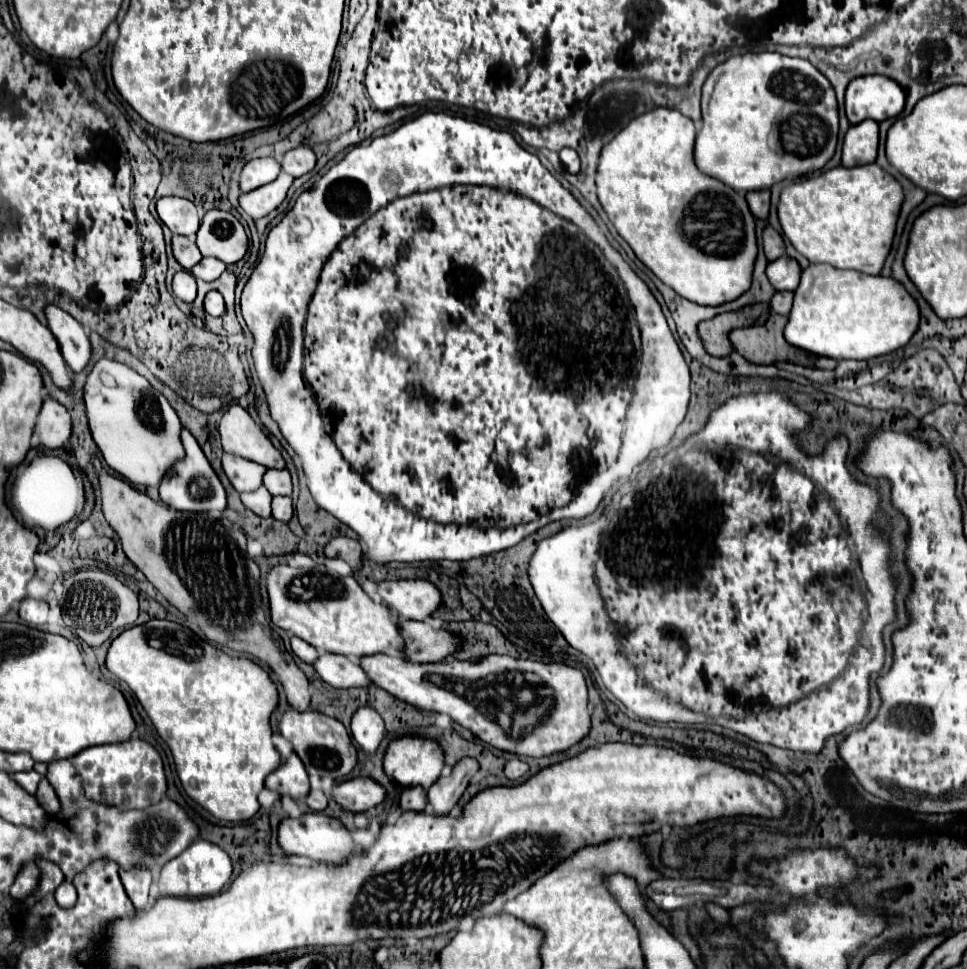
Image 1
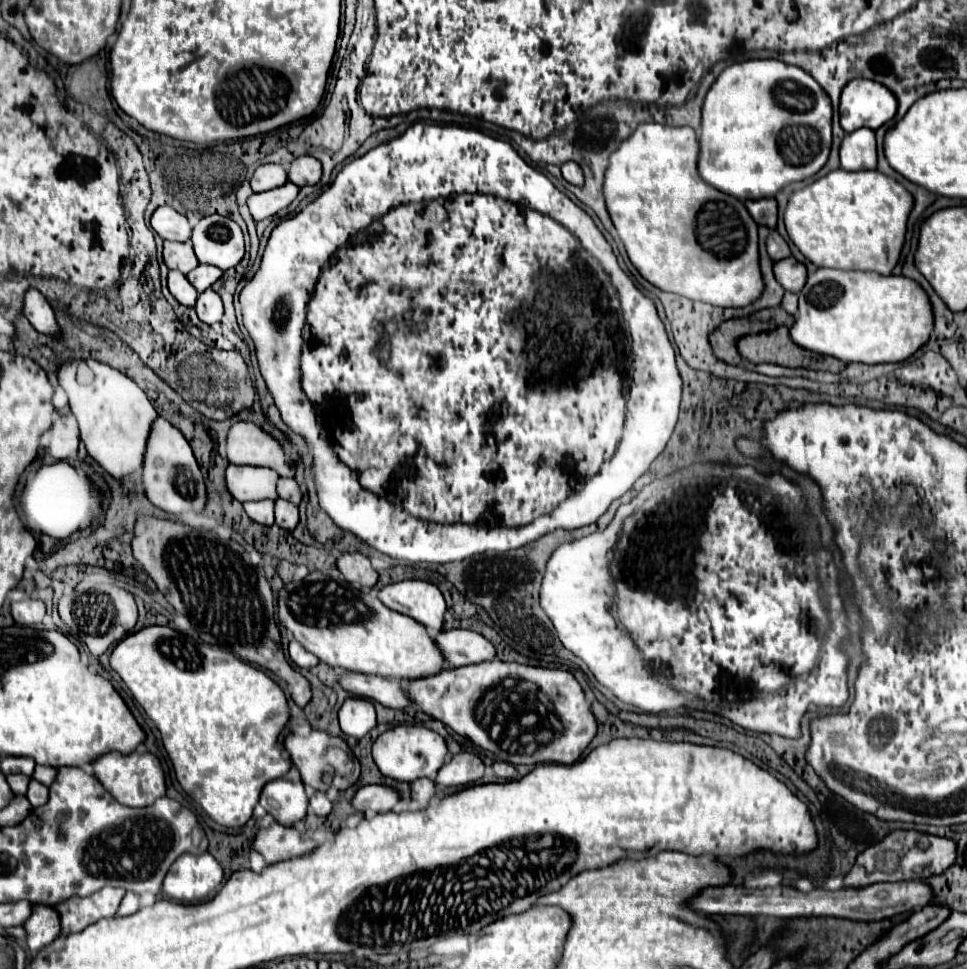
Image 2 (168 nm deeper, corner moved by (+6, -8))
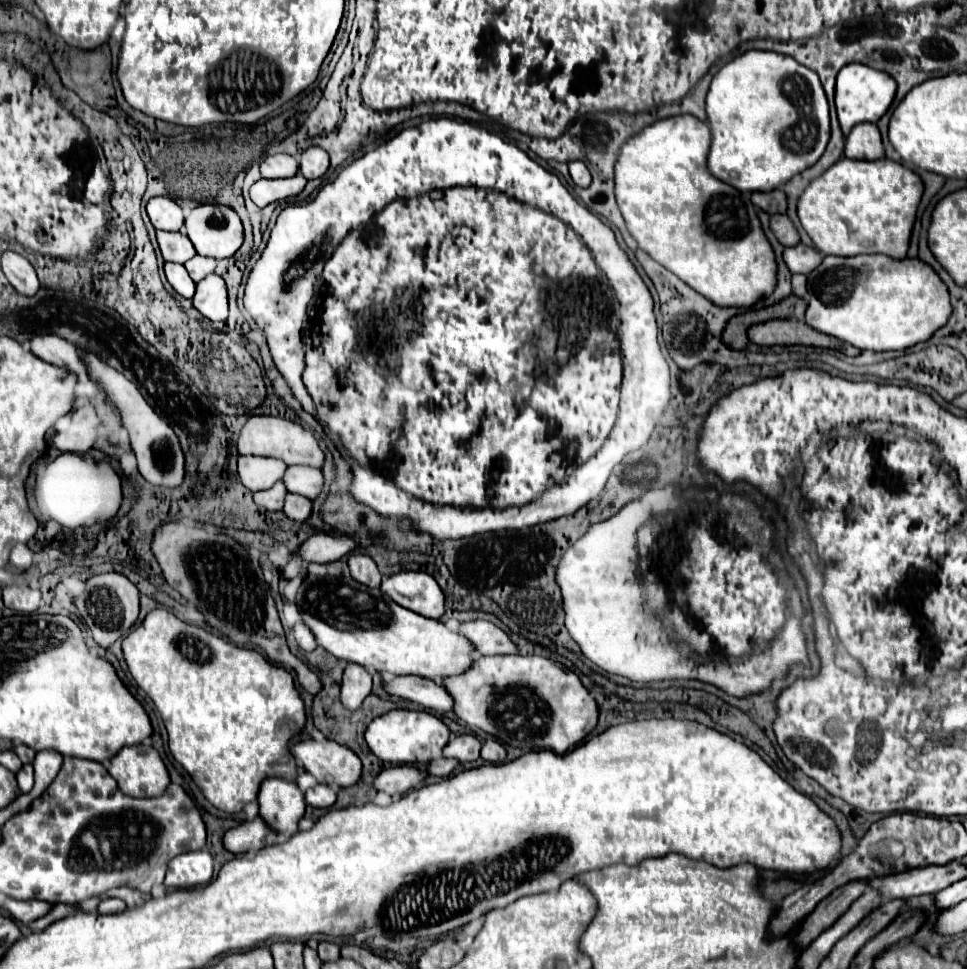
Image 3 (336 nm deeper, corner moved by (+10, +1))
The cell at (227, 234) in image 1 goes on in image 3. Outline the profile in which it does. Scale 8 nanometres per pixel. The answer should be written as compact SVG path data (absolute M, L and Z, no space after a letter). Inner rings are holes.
M204 204L186 216L186 234L200 256L230 258L242 246L244 228L238 214L222 204Z

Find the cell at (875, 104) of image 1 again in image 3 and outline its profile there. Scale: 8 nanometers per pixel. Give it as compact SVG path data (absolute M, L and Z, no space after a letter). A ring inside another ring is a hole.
M846 64L838 72L838 80L836 80L836 110L838 110L842 134L848 136L856 124L878 122L890 108L894 94L896 94L896 82L890 74L874 70L864 64Z

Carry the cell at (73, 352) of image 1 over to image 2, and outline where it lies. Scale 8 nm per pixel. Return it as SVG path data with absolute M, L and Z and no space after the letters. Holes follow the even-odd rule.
M30 289L24 295L24 317L38 333L48 335L52 339L62 339L62 327L58 327L54 311L40 291Z

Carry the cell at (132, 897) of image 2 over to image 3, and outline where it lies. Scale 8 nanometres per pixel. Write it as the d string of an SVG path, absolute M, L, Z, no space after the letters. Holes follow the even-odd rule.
M120 898L102 900L100 906L98 906L98 914L118 914L118 912L124 912L124 910L126 910L126 904Z

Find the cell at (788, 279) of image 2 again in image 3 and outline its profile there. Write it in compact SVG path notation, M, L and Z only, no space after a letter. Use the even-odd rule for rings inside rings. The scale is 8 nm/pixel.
M796 244L792 248L784 250L784 262L788 264L792 274L810 274L820 262L822 262L820 250L806 244Z

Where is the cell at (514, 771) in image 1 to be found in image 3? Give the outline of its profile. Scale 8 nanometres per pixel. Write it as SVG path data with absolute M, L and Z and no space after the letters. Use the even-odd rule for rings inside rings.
M488 738L488 740L482 744L480 756L482 756L486 762L500 764L500 762L506 760L506 750L504 750L504 746L502 746L496 738Z

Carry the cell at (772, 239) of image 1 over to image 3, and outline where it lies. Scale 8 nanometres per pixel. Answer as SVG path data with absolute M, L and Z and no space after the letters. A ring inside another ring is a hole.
M774 214L770 218L770 228L784 246L794 246L800 242L800 234L786 214Z

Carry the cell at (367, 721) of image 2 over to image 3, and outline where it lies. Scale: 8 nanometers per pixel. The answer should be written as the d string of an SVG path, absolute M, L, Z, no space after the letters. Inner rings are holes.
M350 662L344 668L344 680L342 680L342 704L348 710L356 710L362 700L370 694L372 690L372 674L360 666Z

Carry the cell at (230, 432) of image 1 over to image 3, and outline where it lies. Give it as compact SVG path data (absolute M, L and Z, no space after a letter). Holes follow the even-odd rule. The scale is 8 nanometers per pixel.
M252 416L240 432L238 452L240 454L280 458L288 466L304 464L304 466L322 468L322 464L324 464L324 452L320 450L314 434L310 430L306 430L304 426L300 426L300 424L296 424L292 420L286 420L286 418L278 418L278 416Z

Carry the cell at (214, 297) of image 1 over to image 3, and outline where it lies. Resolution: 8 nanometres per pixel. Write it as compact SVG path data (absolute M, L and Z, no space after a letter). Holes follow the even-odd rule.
M210 274L196 284L194 308L212 322L224 322L228 318L228 290L226 282L218 274Z

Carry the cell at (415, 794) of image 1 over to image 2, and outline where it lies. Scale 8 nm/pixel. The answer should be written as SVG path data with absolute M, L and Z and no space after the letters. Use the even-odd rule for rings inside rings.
M418 779L412 783L412 799L420 803L420 809L428 807L428 801L434 793L436 793L436 787L434 787L434 781L430 779Z

